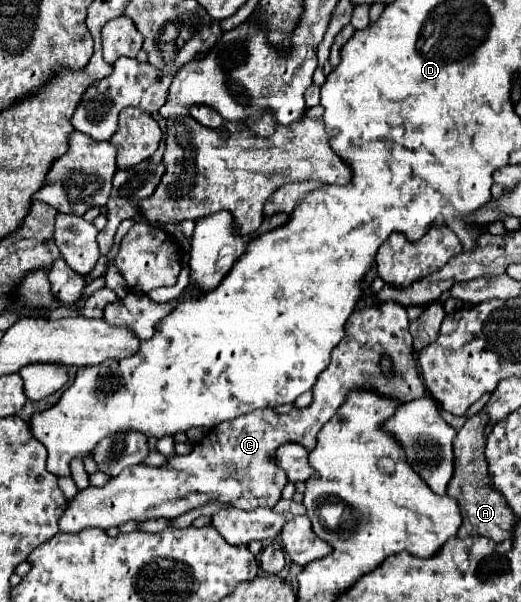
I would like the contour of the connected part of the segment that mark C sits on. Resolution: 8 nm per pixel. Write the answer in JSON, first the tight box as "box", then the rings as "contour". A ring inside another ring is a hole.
{"box":[58,303,424,533],"contour":[[[382,303],[370,309],[354,311],[349,316],[346,337],[334,347],[332,367],[320,373],[320,379],[314,385],[314,401],[308,407],[292,409],[286,415],[280,415],[274,409],[256,409],[246,417],[238,417],[238,421],[224,421],[222,425],[216,425],[200,443],[194,445],[188,455],[176,455],[160,469],[134,465],[124,469],[104,487],[86,487],[68,501],[62,517],[58,519],[58,529],[60,533],[80,533],[90,527],[106,531],[110,527],[120,527],[130,519],[174,519],[208,501],[230,503],[246,511],[258,507],[272,509],[280,501],[286,485],[286,475],[278,471],[278,465],[272,461],[278,445],[300,443],[308,451],[314,449],[318,431],[336,415],[346,393],[356,387],[376,387],[378,393],[396,397],[400,401],[412,401],[424,395],[424,385],[418,377],[412,351],[412,335],[408,335],[408,317],[402,305]],[[346,353],[350,353],[350,357],[344,357]],[[380,355],[392,357],[396,369],[394,379],[386,379],[380,373]]]}

